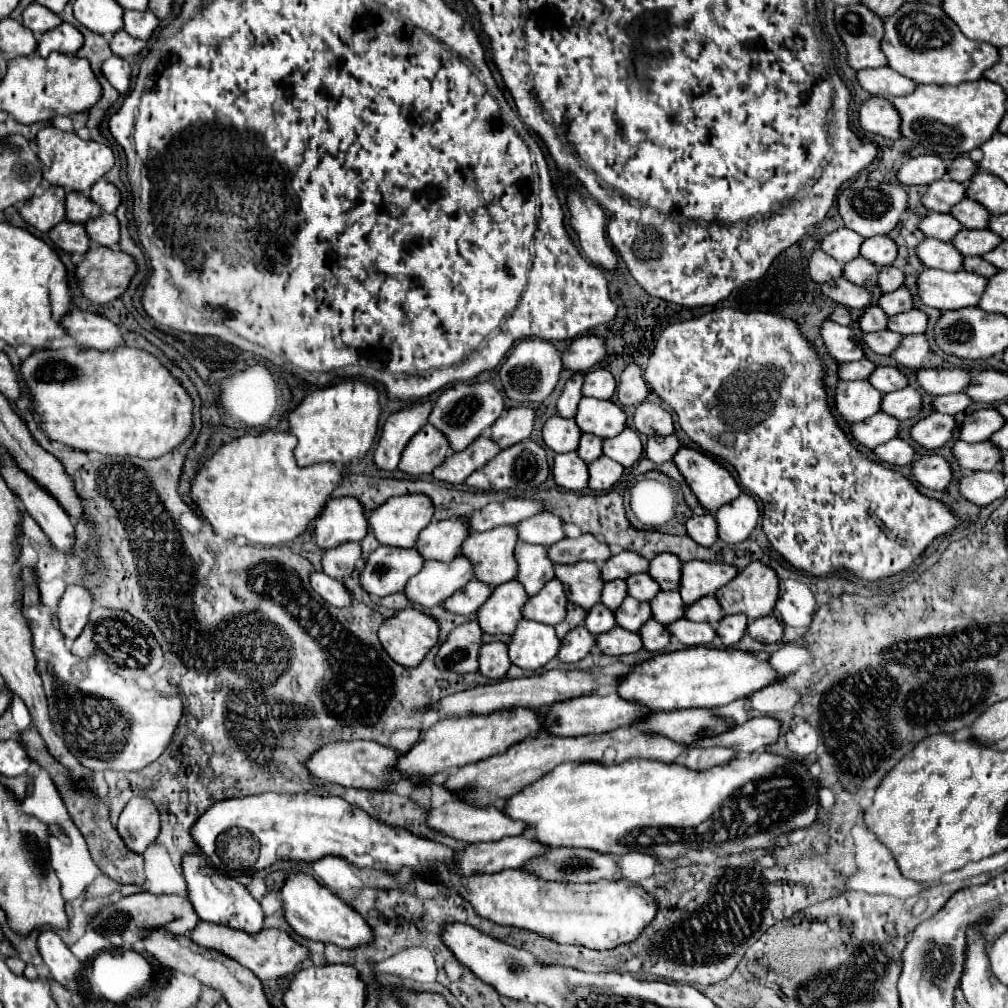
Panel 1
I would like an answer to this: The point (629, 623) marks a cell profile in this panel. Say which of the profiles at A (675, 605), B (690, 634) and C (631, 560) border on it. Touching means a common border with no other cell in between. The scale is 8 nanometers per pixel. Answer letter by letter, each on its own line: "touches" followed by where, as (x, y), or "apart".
A: touches (651, 609)
B: apart
C: apart

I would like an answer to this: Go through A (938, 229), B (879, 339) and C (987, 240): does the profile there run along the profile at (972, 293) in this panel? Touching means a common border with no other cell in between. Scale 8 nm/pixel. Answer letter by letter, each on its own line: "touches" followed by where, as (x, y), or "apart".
A: apart
B: apart
C: apart

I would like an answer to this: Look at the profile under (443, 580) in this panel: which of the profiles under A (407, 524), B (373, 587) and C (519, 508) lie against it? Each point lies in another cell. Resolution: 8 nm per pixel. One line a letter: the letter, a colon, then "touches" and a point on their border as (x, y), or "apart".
A: apart
B: touches (413, 575)
C: apart

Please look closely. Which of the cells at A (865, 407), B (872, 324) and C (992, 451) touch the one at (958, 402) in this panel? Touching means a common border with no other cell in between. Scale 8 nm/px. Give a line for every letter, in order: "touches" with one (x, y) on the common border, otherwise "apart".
A: apart
B: apart
C: apart

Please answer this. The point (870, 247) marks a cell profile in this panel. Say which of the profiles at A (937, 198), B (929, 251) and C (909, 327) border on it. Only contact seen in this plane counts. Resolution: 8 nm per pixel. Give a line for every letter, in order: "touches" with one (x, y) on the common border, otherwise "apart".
A: apart
B: apart
C: apart

